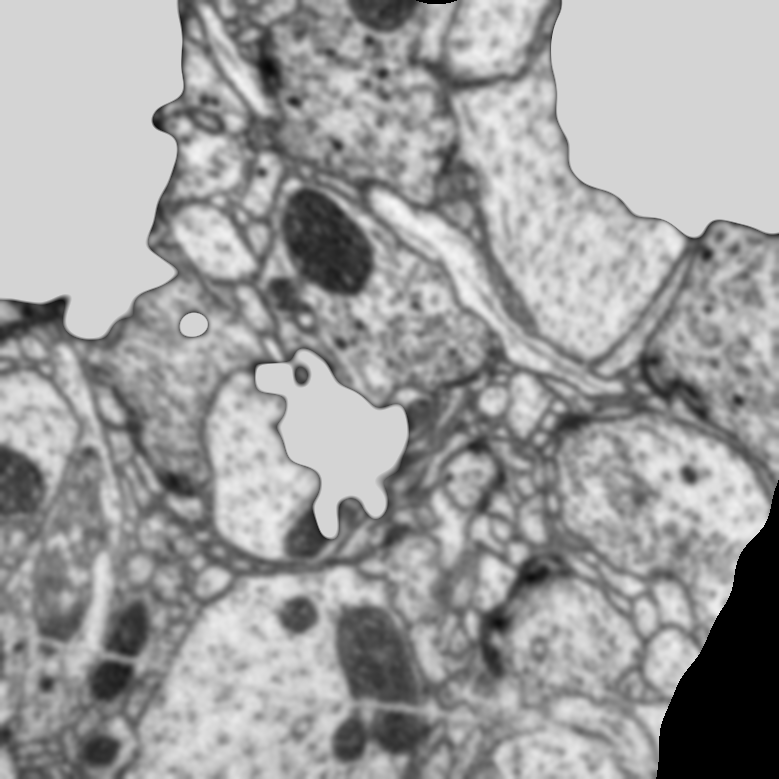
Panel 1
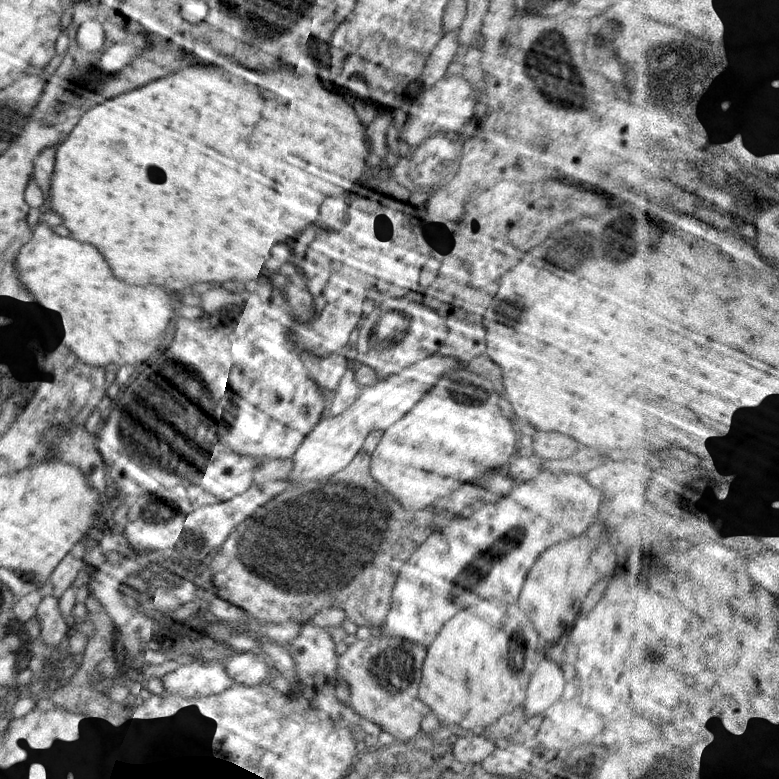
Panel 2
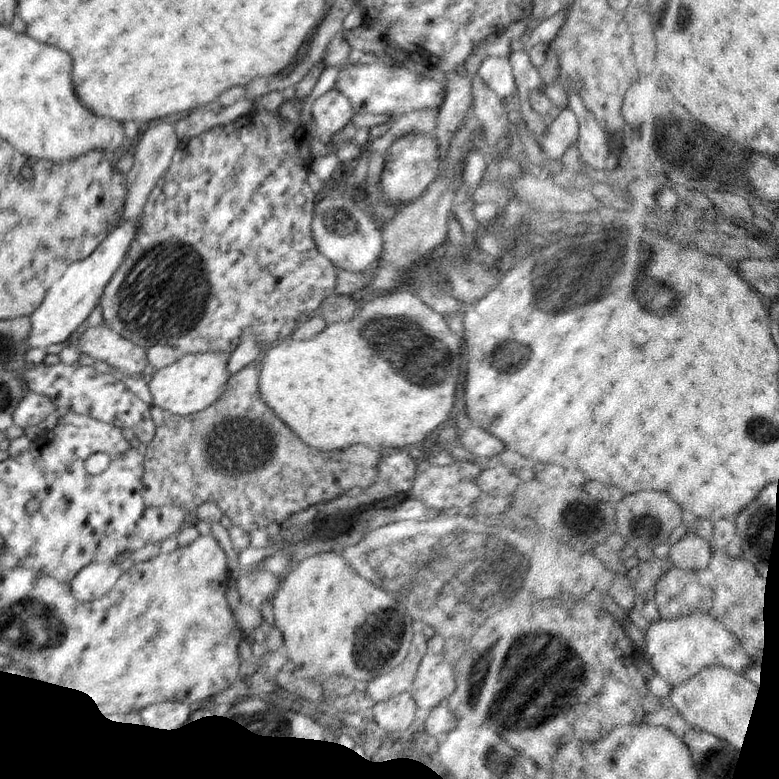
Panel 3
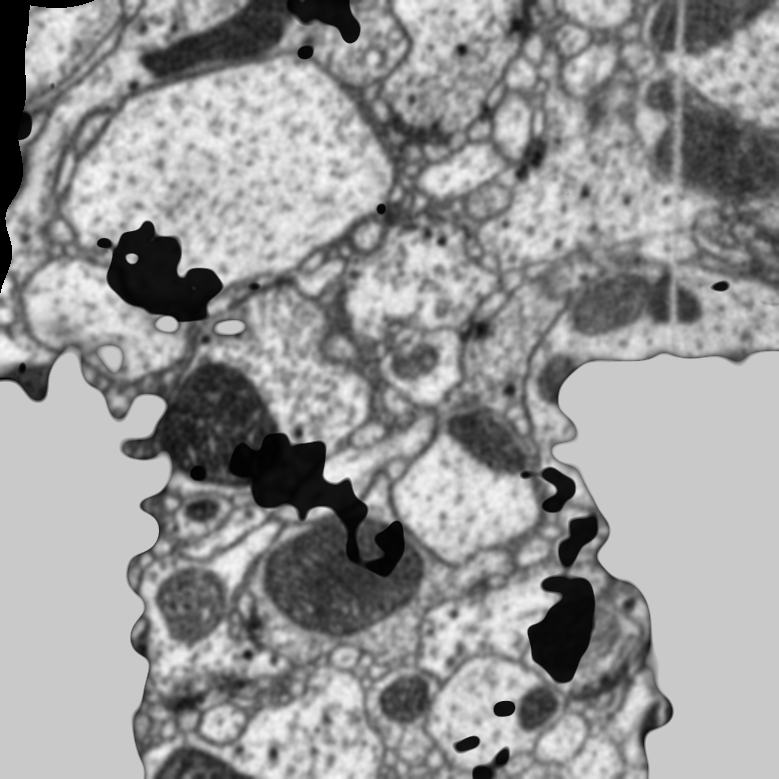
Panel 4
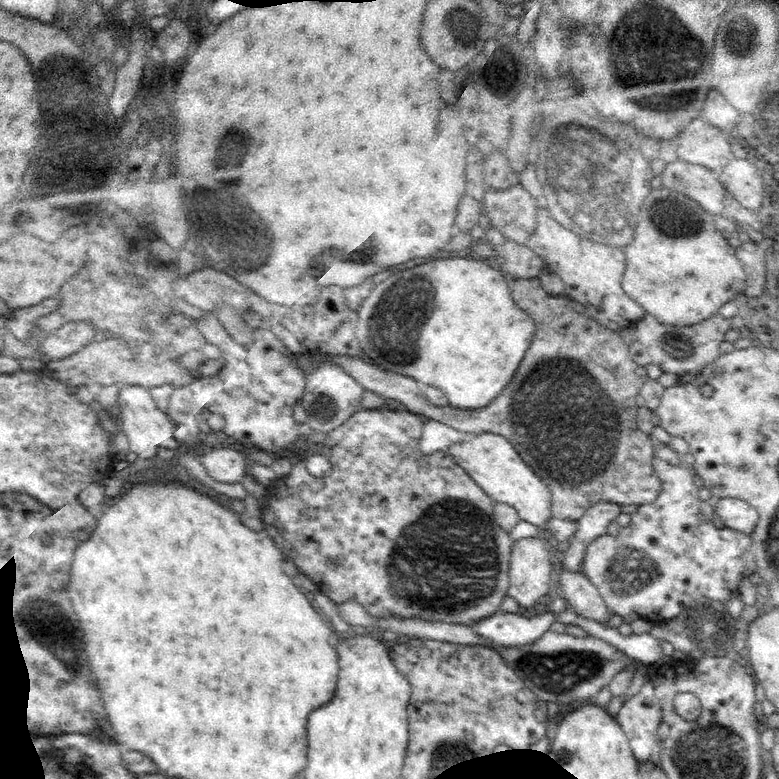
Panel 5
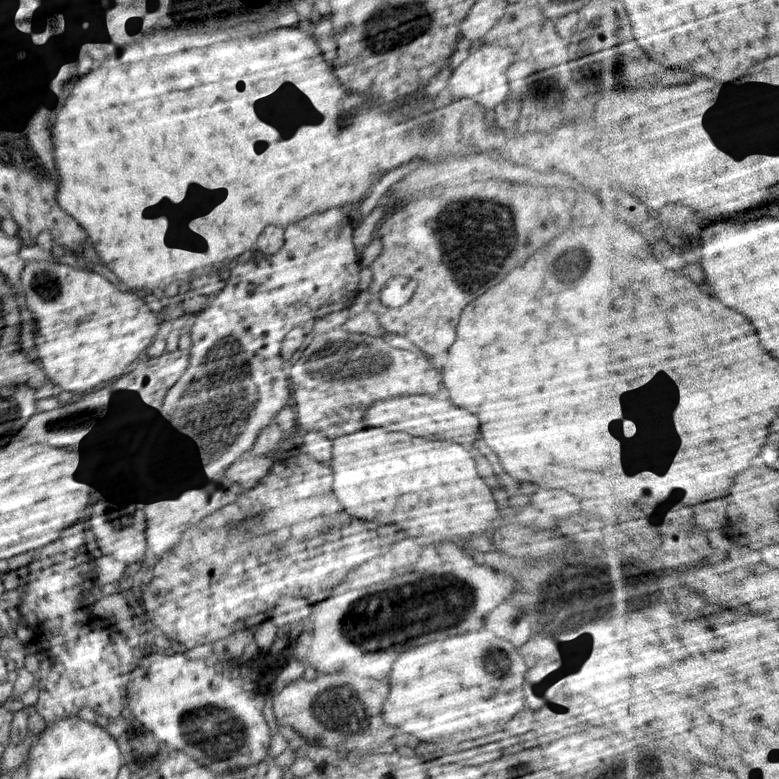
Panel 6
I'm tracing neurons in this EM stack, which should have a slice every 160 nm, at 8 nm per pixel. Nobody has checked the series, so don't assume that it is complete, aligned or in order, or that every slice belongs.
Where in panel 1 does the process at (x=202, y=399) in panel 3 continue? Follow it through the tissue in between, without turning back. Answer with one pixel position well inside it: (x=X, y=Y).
(x=207, y=238)

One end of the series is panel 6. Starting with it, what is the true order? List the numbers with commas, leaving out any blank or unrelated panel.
6, 2, 4, 5, 3, 1

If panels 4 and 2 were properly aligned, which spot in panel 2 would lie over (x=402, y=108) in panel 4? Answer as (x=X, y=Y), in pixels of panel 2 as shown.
(x=347, y=79)

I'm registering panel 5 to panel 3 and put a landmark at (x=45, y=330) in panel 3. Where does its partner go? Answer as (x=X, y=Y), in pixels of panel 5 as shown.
(x=532, y=651)

